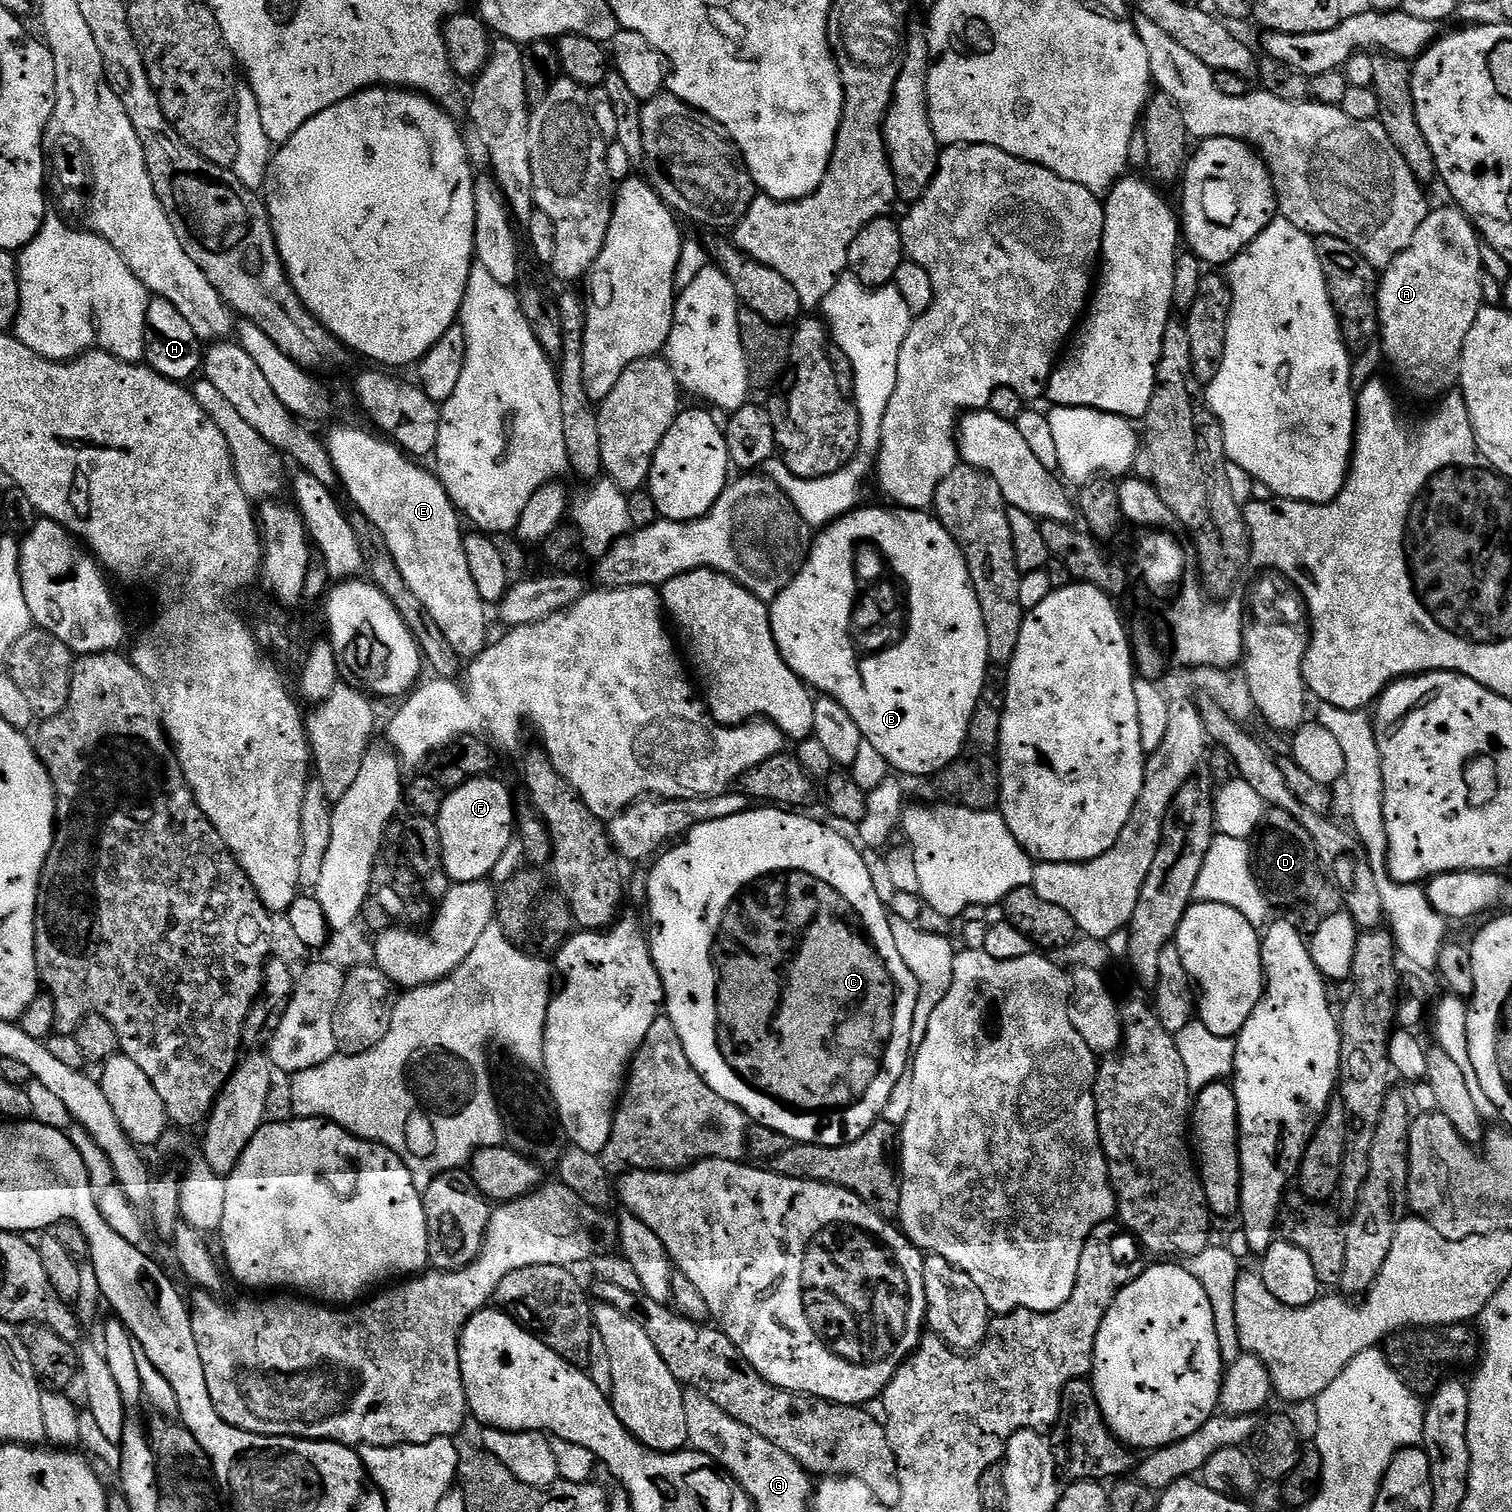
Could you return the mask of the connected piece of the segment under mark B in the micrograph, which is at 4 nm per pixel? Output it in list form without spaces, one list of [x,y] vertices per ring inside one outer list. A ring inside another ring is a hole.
[[[899,506],[864,507],[857,507],[842,518],[838,518],[813,539],[808,560],[794,578],[794,582],[786,585],[777,594],[776,599],[771,601],[770,626],[774,634],[774,642],[786,662],[786,666],[790,666],[794,670],[794,674],[798,674],[798,678],[804,681],[809,689],[815,690],[820,696],[834,698],[834,702],[838,702],[842,706],[842,710],[846,710],[846,714],[850,714],[850,718],[854,718],[860,733],[882,754],[889,769],[896,771],[897,768],[897,773],[903,774],[902,772],[905,772],[908,776],[929,776],[932,778],[946,766],[950,766],[954,761],[960,759],[969,743],[968,727],[972,721],[972,715],[982,702],[983,696],[980,695],[986,692],[990,675],[990,661],[988,659],[988,635],[986,634],[984,611],[964,557],[964,551],[960,549],[956,539],[942,527],[935,515],[924,510],[913,510]],[[863,540],[869,540],[870,543],[876,544],[877,550],[885,557],[866,554],[856,557],[856,547]],[[856,652],[880,653],[877,656],[868,656],[865,660],[859,660],[856,657]]]

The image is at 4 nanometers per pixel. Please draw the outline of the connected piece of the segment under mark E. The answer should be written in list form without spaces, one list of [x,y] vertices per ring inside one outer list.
[[[354,424],[332,428],[326,437],[330,458],[336,467],[339,483],[348,491],[353,500],[355,511],[365,516],[378,528],[385,538],[386,546],[401,571],[402,578],[414,592],[415,597],[426,606],[427,613],[438,622],[439,629],[448,642],[462,658],[475,658],[484,651],[489,643],[488,616],[484,599],[474,587],[474,578],[470,575],[470,565],[466,563],[464,549],[465,533],[460,532],[461,517],[452,504],[448,492],[440,480],[431,471],[419,468],[415,459],[401,452],[391,440],[383,438],[375,431],[367,432]]]

